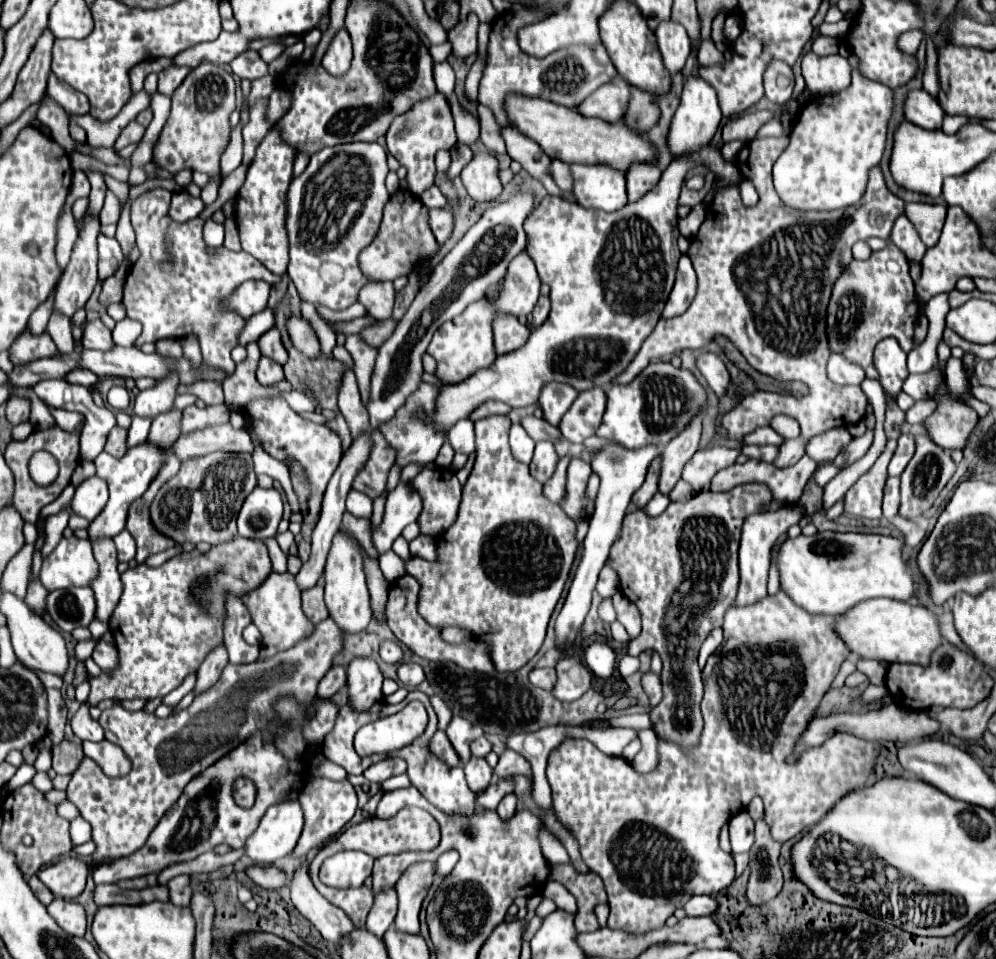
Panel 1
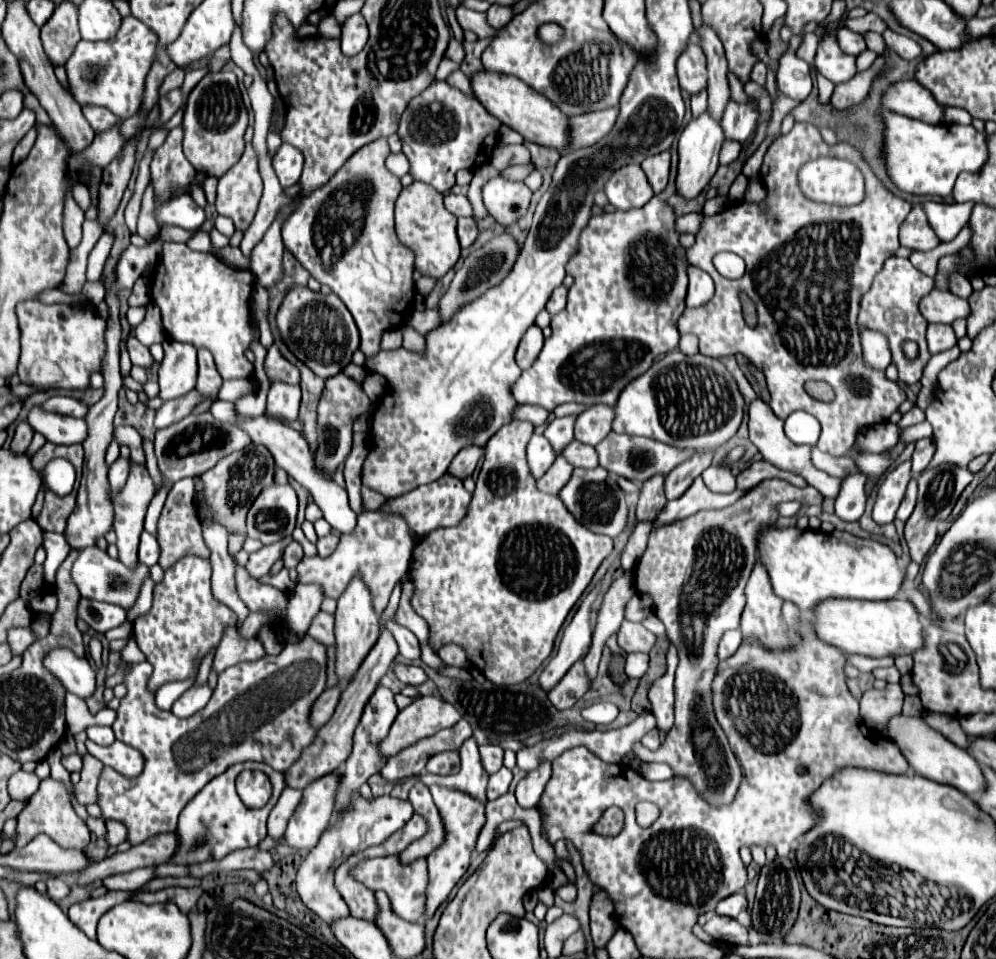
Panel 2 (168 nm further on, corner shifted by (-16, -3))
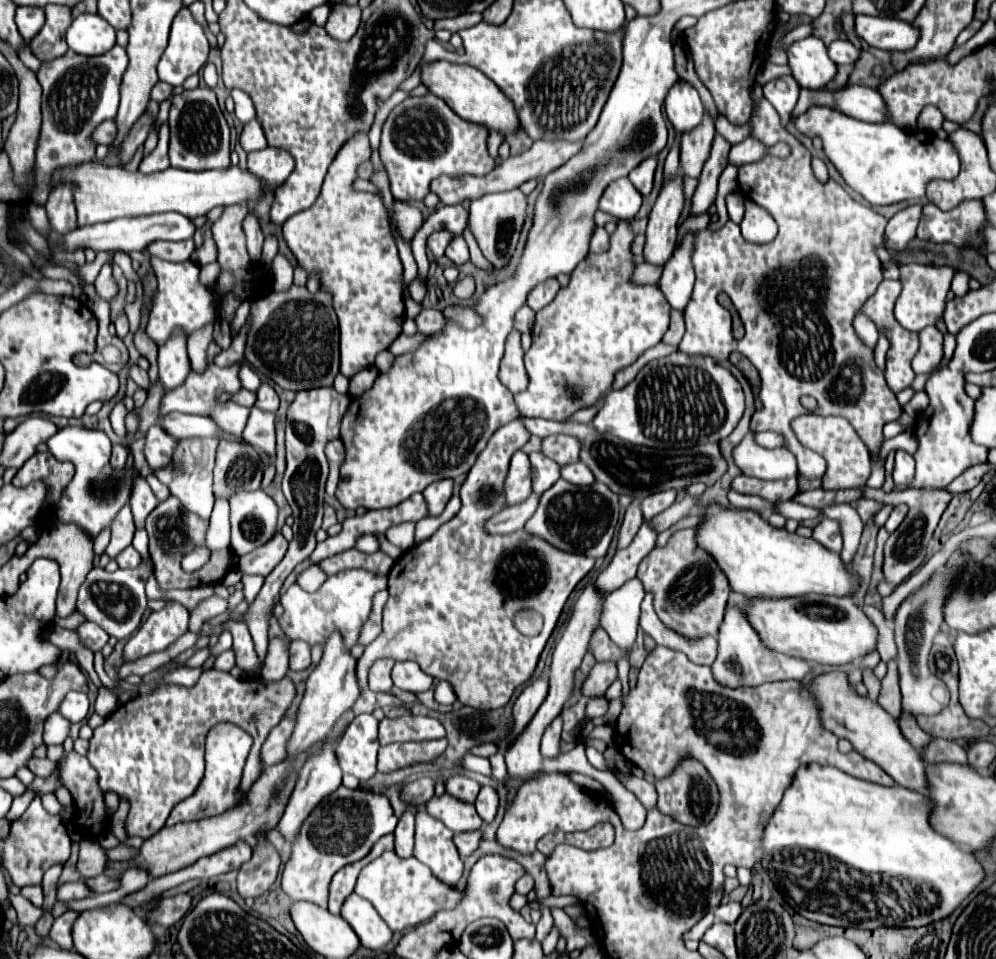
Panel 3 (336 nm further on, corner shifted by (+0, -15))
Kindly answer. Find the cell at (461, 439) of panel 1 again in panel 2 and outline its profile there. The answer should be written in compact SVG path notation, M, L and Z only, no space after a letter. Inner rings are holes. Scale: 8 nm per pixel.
M472 445L464 447L464 451L460 451L454 457L454 461L452 461L450 469L448 469L450 475L456 475L458 479L464 479L466 475L472 475L472 471L476 469L476 463L478 463L478 459L482 455L484 455L482 447L472 447Z

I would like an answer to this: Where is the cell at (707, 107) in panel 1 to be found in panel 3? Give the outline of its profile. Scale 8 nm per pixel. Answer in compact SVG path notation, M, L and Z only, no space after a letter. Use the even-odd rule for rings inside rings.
M678 171L678 175L672 181L664 183L658 195L658 201L650 213L646 243L644 243L646 263L664 267L674 253L676 235L678 235L678 219L684 207L682 179L684 179L684 173Z

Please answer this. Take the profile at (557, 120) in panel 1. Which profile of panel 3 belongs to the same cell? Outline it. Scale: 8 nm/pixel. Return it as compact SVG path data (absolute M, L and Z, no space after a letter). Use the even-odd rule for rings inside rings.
M450 61L422 63L420 81L422 81L422 85L428 87L430 93L444 99L446 105L466 121L480 123L480 125L484 125L488 129L496 129L500 133L506 133L506 131L512 131L518 127L516 111L514 111L514 105L510 103L510 99L504 97L502 91L488 77L484 77L482 71L478 71L476 67L456 65Z

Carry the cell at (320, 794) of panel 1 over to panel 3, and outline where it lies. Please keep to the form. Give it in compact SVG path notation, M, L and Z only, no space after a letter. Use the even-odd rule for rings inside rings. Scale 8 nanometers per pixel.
M370 713L354 717L336 745L342 771L366 783L376 773L378 747L378 721Z

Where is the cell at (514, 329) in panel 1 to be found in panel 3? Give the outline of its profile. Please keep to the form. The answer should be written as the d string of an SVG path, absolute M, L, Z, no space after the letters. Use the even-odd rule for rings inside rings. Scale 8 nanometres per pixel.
M512 329L512 333L506 339L506 351L500 363L500 381L512 391L512 393L520 393L528 387L528 375L522 363L524 351L520 347L520 331Z

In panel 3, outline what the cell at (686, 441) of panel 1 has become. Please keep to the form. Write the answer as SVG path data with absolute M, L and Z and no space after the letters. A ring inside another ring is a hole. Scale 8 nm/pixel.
M662 491L662 493L652 493L648 497L642 499L642 513L644 519L652 519L654 515L662 513L664 509L668 509L676 499L676 491Z

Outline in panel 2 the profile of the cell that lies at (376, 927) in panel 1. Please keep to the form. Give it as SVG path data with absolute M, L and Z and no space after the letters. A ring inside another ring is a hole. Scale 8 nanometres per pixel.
M398 855L396 857L376 857L376 859L364 859L360 861L358 865L354 865L350 869L350 875L364 883L366 887L372 891L382 890L386 891L388 899L390 899L390 905L392 905L392 911L404 919L404 921L420 921L422 919L422 913L424 913L424 887L426 887L426 881L428 881L428 873L426 873L426 861L424 859L418 859L416 863L404 867L400 861L398 861Z

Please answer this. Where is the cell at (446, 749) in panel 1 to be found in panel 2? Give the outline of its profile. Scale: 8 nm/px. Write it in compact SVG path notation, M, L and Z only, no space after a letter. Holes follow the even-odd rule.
M440 751L430 757L426 769L438 775L454 775L460 771L460 755L458 751Z

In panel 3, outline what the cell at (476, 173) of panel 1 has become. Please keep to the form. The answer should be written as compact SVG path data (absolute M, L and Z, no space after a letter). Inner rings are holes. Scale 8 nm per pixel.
M520 189L502 191L502 193L490 193L484 197L478 197L470 203L470 231L474 239L478 241L484 257L498 269L506 267L510 257L516 251L520 231L524 227L526 219L526 195Z

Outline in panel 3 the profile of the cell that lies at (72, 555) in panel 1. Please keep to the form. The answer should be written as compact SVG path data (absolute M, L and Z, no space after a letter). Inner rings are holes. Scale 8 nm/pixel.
M135 531L132 545L142 557L140 565L136 569L118 569L114 573L108 573L102 567L92 569L88 573L86 581L80 587L78 603L76 603L76 609L82 611L88 621L94 621L110 637L116 637L118 641L130 639L130 635L140 627L142 615L148 607L144 587L146 587L146 581L152 573L152 565L150 565L150 555L148 555L148 535L146 535L146 531Z

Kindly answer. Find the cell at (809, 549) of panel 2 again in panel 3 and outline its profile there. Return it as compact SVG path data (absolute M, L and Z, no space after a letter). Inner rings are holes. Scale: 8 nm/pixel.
M710 503L696 527L696 545L704 549L730 581L732 591L744 597L792 597L806 593L854 595L858 579L850 575L838 553L820 547L814 539L804 539L786 529L772 527L756 511L726 509Z

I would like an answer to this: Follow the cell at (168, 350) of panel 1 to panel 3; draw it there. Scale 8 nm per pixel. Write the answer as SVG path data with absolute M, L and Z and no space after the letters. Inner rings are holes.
M172 333L168 343L158 347L158 375L166 391L172 391L190 373L190 359L186 353L186 333Z

